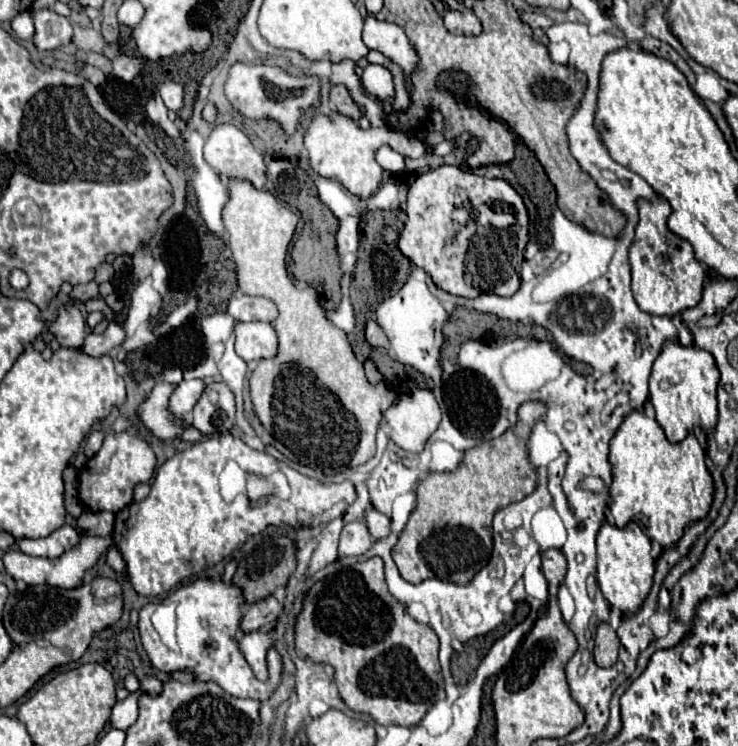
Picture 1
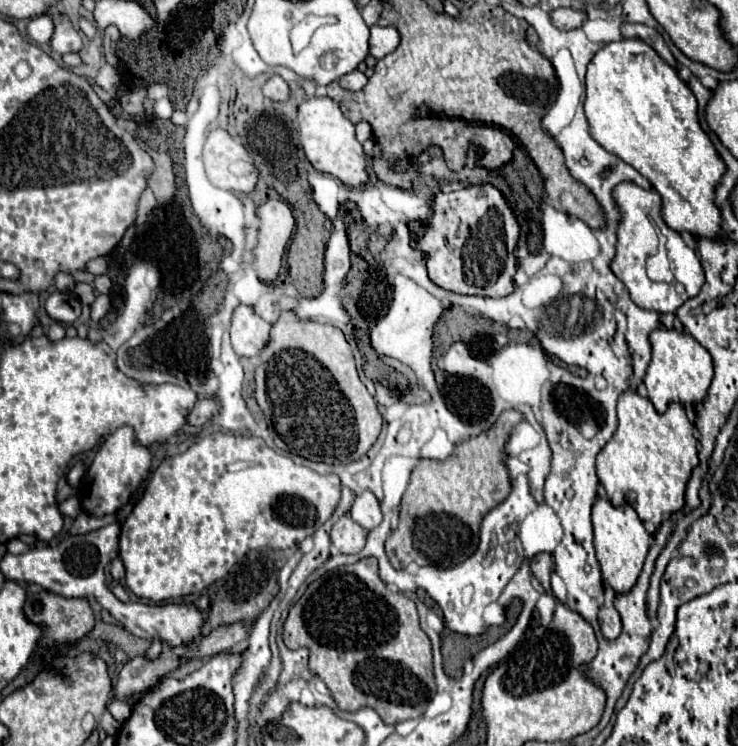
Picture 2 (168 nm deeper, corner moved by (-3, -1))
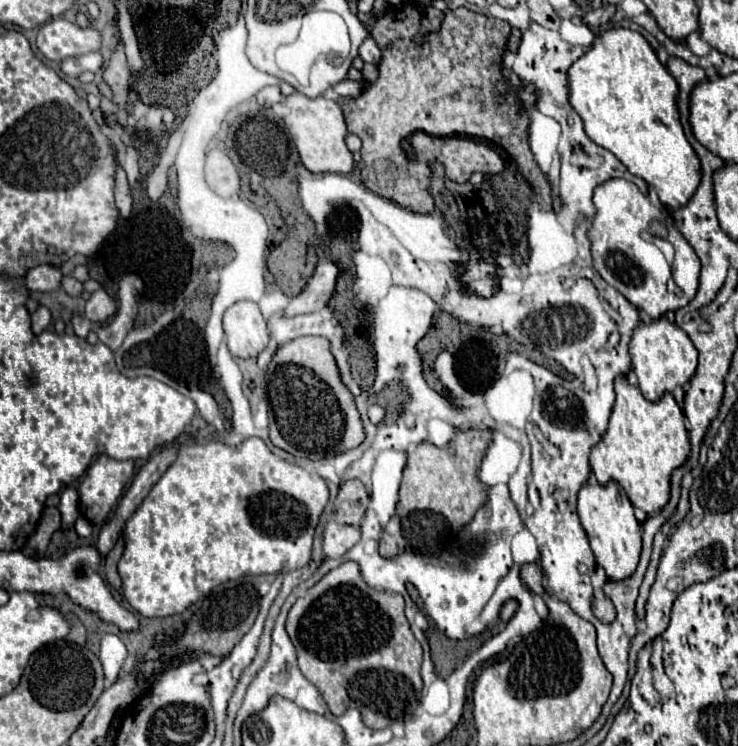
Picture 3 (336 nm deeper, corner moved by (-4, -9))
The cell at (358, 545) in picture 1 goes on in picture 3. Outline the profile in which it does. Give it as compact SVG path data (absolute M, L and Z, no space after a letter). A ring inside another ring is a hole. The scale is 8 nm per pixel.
M331 519L323 533L323 551L327 557L339 559L359 541L359 537L361 537L361 533L357 527Z

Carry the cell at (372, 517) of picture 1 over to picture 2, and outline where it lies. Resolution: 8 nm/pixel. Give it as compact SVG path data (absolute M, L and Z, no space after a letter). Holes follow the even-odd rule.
M364 491L364 493L358 493L348 515L358 523L362 525L366 531L374 529L380 525L382 521L382 513L380 513L380 505L378 505L378 499L370 493L370 491Z

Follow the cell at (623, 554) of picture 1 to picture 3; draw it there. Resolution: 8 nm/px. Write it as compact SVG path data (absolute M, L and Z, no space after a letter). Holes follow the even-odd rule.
M587 483L579 491L577 511L581 517L581 525L587 531L597 565L603 567L607 577L613 581L623 581L631 577L641 557L641 533L643 531L641 531L639 521L635 519L633 505L623 493L623 489L615 483L609 483L605 487Z

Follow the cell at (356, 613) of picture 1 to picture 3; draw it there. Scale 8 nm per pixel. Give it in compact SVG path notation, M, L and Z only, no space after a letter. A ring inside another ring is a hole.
M343 563L327 573L315 587L297 599L287 617L287 635L297 649L301 673L319 689L335 717L347 707L361 711L363 721L371 729L385 729L399 719L409 719L419 707L423 679L423 649L411 633L405 617L405 601L401 595L389 595L369 587L357 563Z

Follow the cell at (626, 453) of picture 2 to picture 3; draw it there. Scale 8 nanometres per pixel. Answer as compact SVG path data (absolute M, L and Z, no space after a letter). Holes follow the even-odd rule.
M625 377L615 379L615 393L617 399L607 435L591 451L591 469L599 485L607 485L609 481L619 483L633 507L653 517L661 513L671 499L671 473L685 465L691 453L683 411L669 393L663 401L647 401Z

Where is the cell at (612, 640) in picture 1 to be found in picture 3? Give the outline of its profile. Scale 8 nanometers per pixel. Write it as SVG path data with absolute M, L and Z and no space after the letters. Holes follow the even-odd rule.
M593 599L593 613L601 623L613 623L617 617L617 611L609 599L603 599L603 601Z

